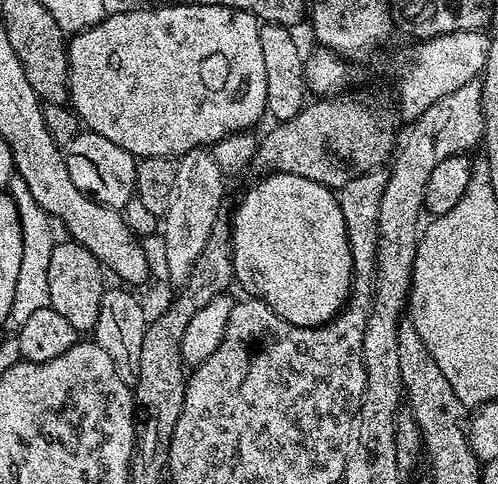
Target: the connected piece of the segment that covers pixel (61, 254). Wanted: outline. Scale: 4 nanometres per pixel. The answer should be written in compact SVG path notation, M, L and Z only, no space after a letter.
M72 240L58 241L51 252L51 265L47 268L49 305L79 332L92 331L99 320L99 304L107 289L101 261L87 248Z

